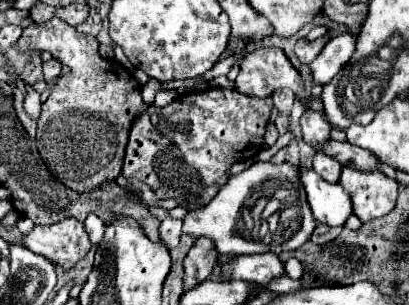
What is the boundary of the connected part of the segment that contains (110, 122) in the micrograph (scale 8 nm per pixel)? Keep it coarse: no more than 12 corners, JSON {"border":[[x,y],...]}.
{"border":[[53,17],[17,51],[71,71],[37,125],[49,171],[77,193],[113,181],[141,85],[97,39]]}

